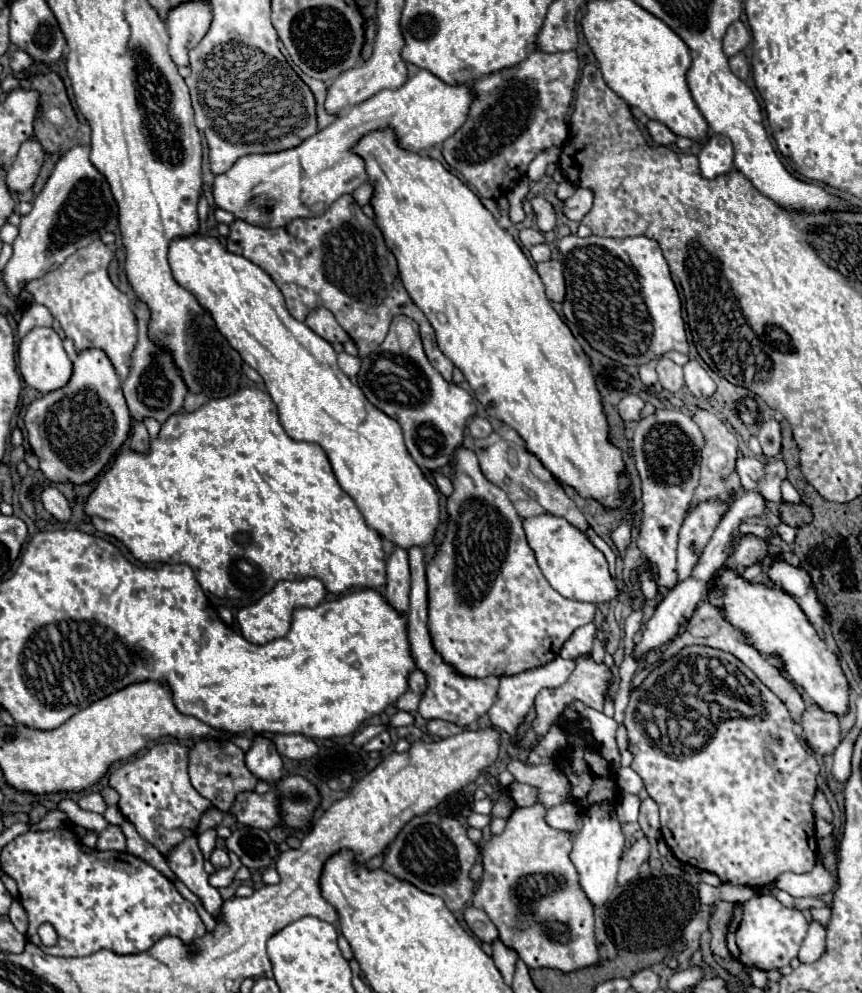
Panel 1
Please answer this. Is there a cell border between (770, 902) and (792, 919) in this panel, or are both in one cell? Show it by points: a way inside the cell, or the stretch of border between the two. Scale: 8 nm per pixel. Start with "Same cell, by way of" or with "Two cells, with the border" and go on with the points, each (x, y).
Same cell, by way of (781, 920)

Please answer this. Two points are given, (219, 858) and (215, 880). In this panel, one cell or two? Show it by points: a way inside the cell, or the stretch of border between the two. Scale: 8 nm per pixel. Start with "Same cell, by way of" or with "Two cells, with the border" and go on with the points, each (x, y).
Two cells, with the border (215, 869), (229, 868), (231, 866), (230, 854)

